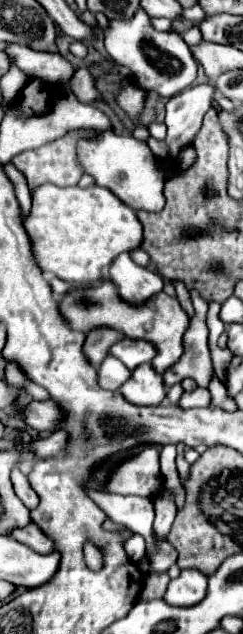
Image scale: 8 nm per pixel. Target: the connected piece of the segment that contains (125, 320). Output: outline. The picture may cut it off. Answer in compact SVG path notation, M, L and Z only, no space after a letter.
M108 279L102 281L102 285L98 287L84 287L84 289L70 291L60 301L60 311L74 329L84 333L94 327L116 327L130 339L146 339L150 343L158 343L158 357L154 357L154 363L152 363L156 371L166 371L178 361L178 355L180 355L178 351L184 351L182 337L190 325L190 317L180 307L176 297L158 293L152 299L148 299L144 305L128 305L118 297L114 283L110 283Z

